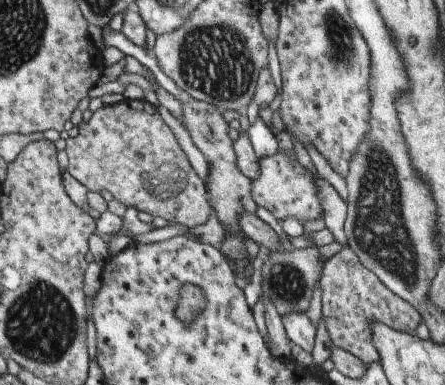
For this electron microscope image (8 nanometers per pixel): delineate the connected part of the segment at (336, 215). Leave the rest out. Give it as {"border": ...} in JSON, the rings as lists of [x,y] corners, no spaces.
{"border":[[[318,177],[315,180],[315,186],[317,186],[317,196],[319,196],[321,208],[323,208],[321,219],[325,223],[326,229],[332,232],[337,243],[347,245],[347,237],[344,232],[347,202],[337,194],[335,188],[327,180]]]}

